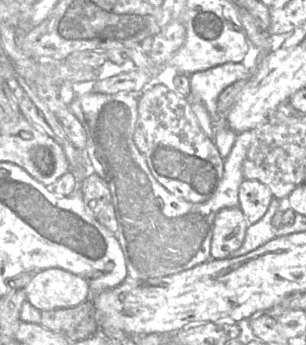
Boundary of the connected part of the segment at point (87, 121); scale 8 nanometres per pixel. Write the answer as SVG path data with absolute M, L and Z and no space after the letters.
M224 63L189 75L191 96L200 100L213 118L214 143L224 159L223 178L213 196L205 202L188 202L162 186L151 173L143 153L137 148L133 136L138 127L138 92L121 91L114 94L89 92L75 96L68 106L87 133L85 153L91 169L108 185L115 209L118 230L115 233L125 256L127 275L136 282L171 276L191 269L211 258L214 220L223 208L239 207L238 190L244 181L242 164L254 137L253 131L235 133L226 123L225 114L218 111L217 101L221 92L241 79L251 77L251 70L239 63Z

